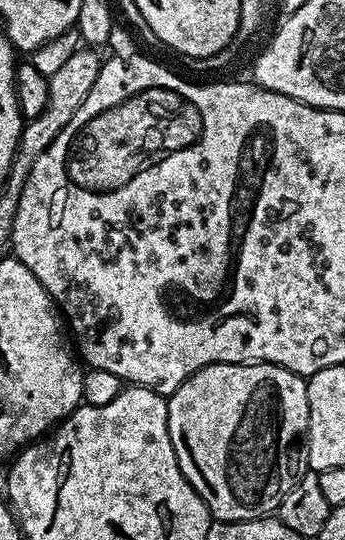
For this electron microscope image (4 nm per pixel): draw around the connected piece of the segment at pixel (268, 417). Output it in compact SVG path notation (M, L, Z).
M219 362L204 366L196 374L191 374L168 398L168 431L170 444L174 444L174 456L178 456L178 468L182 476L198 492L198 496L208 505L208 513L218 522L245 522L255 518L269 517L279 511L280 501L294 488L294 484L308 470L308 384L301 375L290 372L269 362Z

